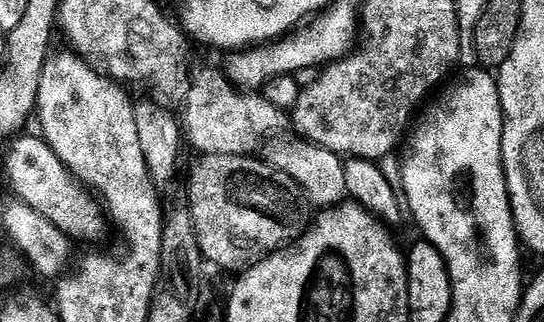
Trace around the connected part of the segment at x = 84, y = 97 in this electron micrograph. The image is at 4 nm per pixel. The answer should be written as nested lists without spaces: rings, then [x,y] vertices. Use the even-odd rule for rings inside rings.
[[[78,55],[59,56],[48,60],[40,74],[40,86],[36,92],[34,113],[39,116],[41,137],[49,144],[49,148],[69,168],[84,186],[92,191],[107,190],[111,200],[105,204],[109,214],[151,214],[151,230],[155,234],[163,234],[164,211],[159,194],[151,182],[150,170],[141,152],[140,141],[137,140],[137,126],[134,123],[133,101],[122,90],[118,81],[108,77],[102,69],[96,68],[90,61]]]

